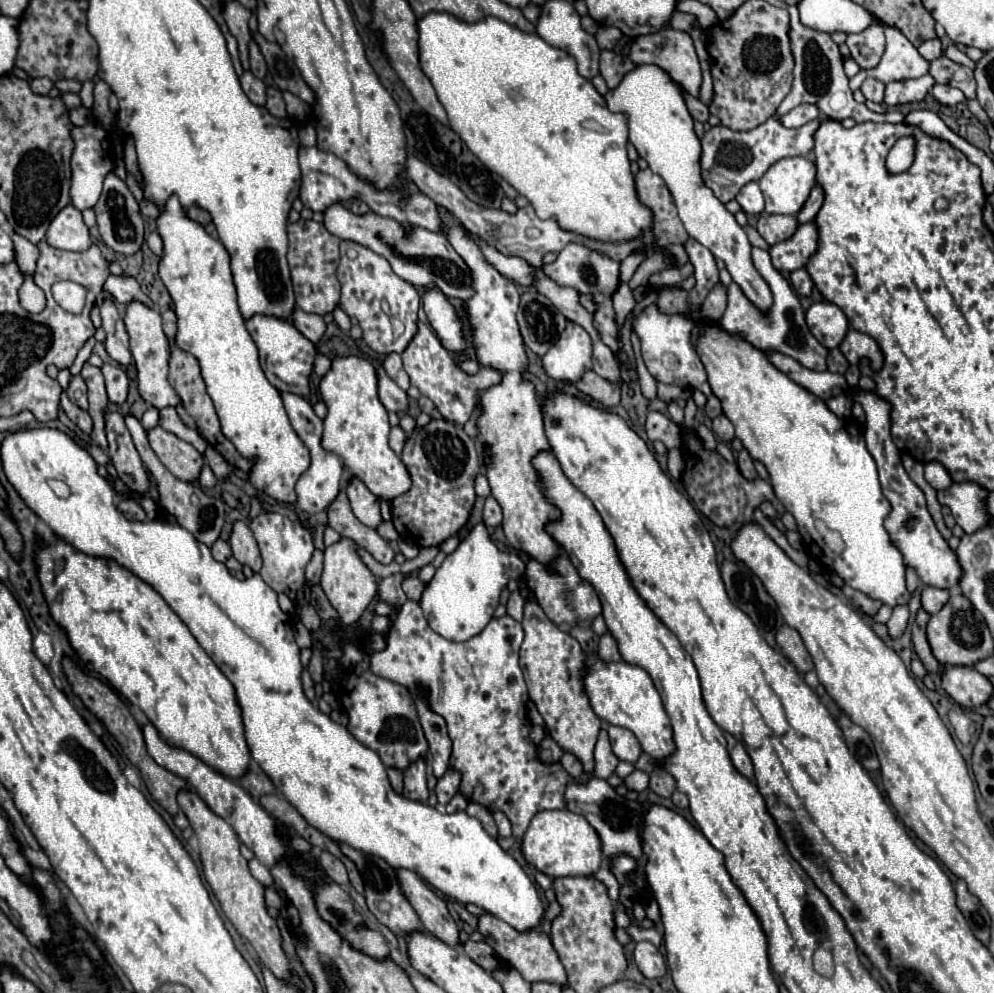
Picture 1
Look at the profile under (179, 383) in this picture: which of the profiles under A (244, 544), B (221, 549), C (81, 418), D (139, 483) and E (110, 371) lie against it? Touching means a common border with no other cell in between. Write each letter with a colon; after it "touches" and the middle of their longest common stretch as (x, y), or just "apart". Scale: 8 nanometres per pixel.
A: apart
B: apart
C: apart
D: apart
E: apart

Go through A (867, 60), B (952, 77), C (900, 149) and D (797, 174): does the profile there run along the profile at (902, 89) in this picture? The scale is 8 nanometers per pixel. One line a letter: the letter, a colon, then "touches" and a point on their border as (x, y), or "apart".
A: apart
B: touches (932, 76)
C: apart
D: apart

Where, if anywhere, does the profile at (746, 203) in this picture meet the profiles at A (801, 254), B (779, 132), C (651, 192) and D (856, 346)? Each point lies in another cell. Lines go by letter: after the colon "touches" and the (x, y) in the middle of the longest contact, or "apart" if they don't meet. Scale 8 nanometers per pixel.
A: apart
B: touches (743, 186)
C: apart
D: apart

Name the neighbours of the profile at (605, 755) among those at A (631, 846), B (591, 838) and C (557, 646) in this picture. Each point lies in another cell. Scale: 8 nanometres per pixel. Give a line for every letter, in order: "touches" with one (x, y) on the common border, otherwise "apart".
A: touches (599, 777)
B: apart
C: touches (594, 750)

